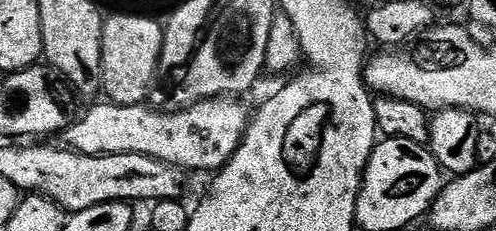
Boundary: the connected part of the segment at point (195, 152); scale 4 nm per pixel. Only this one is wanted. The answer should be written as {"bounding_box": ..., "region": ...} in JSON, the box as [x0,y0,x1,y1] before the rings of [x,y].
{"bounding_box":[63,96,251,172],"region":[[[233,96],[203,99],[199,103],[180,109],[160,108],[152,110],[149,104],[140,106],[120,106],[108,100],[98,101],[89,111],[82,113],[72,126],[63,131],[63,142],[68,149],[78,150],[87,156],[123,156],[123,152],[135,152],[139,156],[155,156],[180,170],[210,170],[216,172],[235,156],[245,138],[251,121],[251,110]]]}

